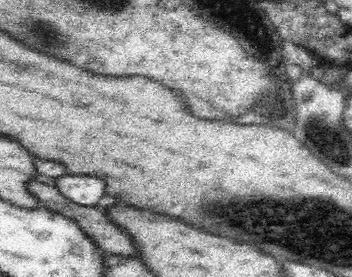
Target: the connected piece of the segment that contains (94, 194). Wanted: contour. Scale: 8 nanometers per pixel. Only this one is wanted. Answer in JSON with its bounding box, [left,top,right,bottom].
[53,173,106,207]

